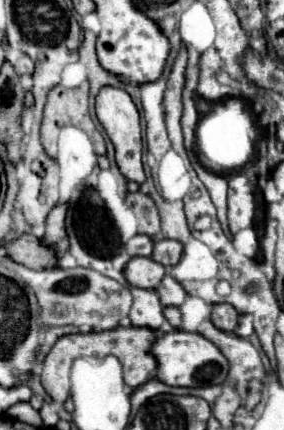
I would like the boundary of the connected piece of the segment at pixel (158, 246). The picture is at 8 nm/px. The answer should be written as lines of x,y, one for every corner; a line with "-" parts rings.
157,240
153,244
153,256
151,260
163,264
163,266
173,266
179,262
179,256
183,252
183,244
177,240

